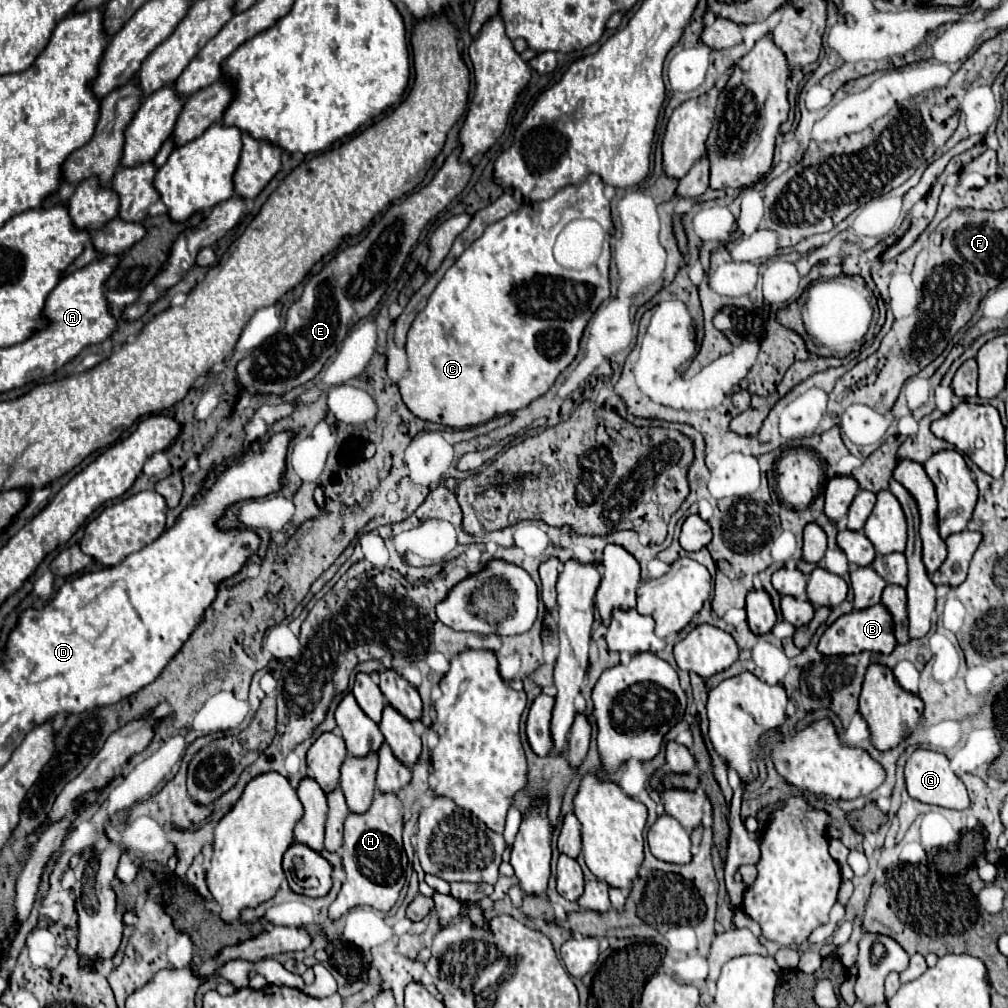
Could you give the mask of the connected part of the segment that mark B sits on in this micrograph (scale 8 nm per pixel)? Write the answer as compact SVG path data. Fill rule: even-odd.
M877 603L867 609L851 611L841 615L833 625L827 627L819 641L819 651L823 655L851 655L851 653L861 653L861 651L877 651L877 653L891 653L897 645L895 633L893 633L893 617L887 611L885 605Z

